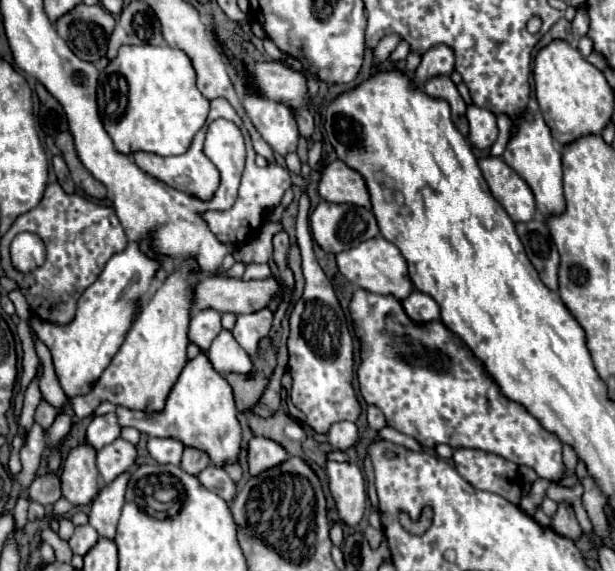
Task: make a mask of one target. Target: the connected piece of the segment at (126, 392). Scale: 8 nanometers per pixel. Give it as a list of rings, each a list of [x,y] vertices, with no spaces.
[[[184,261],[154,293],[150,303],[142,307],[142,313],[134,319],[120,351],[114,355],[112,363],[106,367],[94,389],[72,399],[76,415],[82,415],[82,419],[92,415],[92,411],[104,401],[146,413],[160,413],[164,409],[168,393],[186,365],[188,323],[192,313],[190,295],[186,295],[186,283],[192,279],[192,269],[196,269],[196,263]]]

